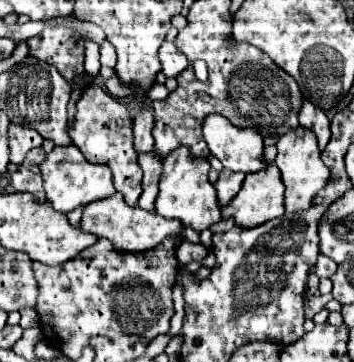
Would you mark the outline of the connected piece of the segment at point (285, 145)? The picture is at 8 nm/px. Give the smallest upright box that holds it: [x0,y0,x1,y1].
[275,128,329,212]

